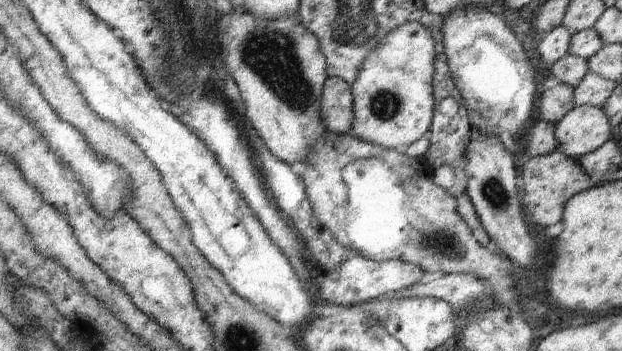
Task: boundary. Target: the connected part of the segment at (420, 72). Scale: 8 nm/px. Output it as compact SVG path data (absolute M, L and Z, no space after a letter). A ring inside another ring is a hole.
M416 22L402 24L380 40L351 84L354 136L383 148L402 150L428 134L435 110L432 80L436 50L430 31Z

